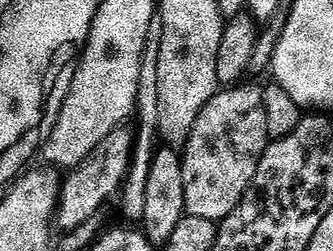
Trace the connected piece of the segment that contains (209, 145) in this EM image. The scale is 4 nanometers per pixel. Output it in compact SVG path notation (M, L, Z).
M241 83L224 87L198 117L196 128L183 152L187 216L223 223L239 210L253 188L260 160L270 144L264 89Z

